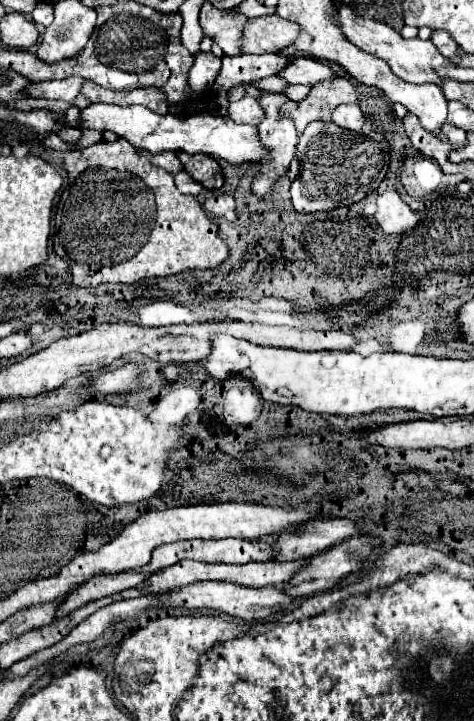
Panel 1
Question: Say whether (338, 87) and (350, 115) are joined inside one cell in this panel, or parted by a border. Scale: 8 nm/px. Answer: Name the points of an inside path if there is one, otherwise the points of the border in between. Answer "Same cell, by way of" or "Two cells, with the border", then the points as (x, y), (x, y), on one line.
Two cells, with the border (331, 121), (332, 113), (333, 110), (335, 110), (335, 108), (338, 108), (342, 105), (359, 105)

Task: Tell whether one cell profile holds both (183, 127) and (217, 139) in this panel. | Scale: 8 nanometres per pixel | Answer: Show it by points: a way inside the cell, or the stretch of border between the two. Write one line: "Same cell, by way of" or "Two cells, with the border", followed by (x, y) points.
Same cell, by way of (214, 139)

